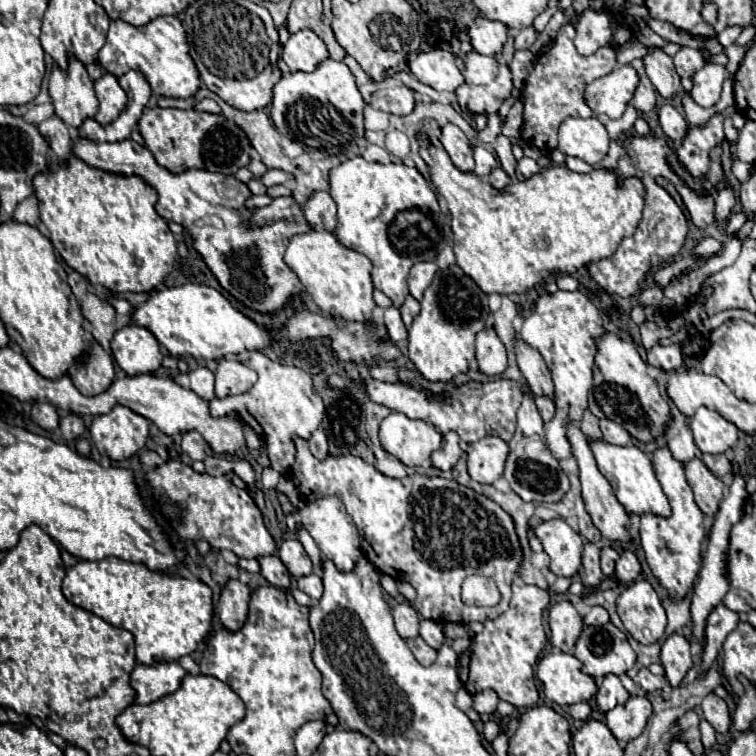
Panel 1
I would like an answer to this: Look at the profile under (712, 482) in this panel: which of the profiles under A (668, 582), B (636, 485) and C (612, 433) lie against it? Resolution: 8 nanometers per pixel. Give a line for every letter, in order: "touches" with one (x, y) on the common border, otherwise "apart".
A: touches (692, 491)
B: apart
C: apart

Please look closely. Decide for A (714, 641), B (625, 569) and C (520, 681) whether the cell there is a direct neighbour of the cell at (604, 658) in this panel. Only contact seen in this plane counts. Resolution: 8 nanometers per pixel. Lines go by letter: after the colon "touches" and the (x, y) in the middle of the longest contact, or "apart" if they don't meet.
A: apart
B: apart
C: apart

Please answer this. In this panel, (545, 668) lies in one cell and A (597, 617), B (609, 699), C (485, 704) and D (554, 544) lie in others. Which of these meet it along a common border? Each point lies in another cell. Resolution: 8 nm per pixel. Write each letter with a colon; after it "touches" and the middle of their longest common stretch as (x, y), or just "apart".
A: apart
B: touches (596, 691)
C: apart
D: apart

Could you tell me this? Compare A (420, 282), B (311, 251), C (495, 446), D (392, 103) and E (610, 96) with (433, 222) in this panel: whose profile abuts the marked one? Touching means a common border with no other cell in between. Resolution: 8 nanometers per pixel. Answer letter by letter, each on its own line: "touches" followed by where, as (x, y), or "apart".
A: touches (409, 270)
B: touches (359, 253)
C: apart
D: apart
E: apart

